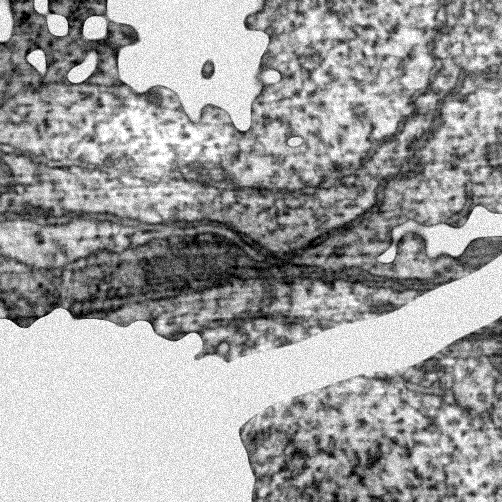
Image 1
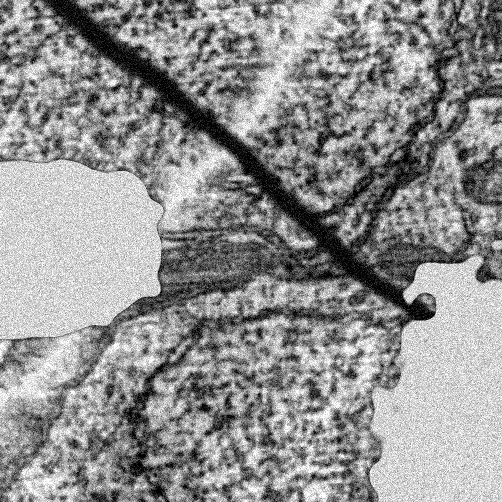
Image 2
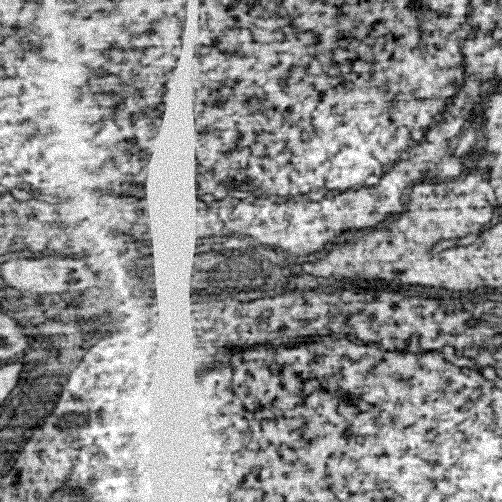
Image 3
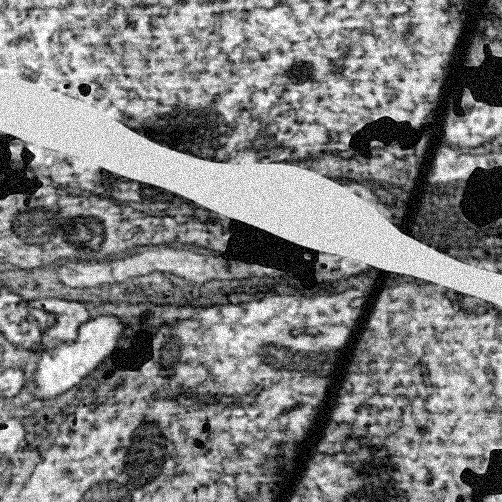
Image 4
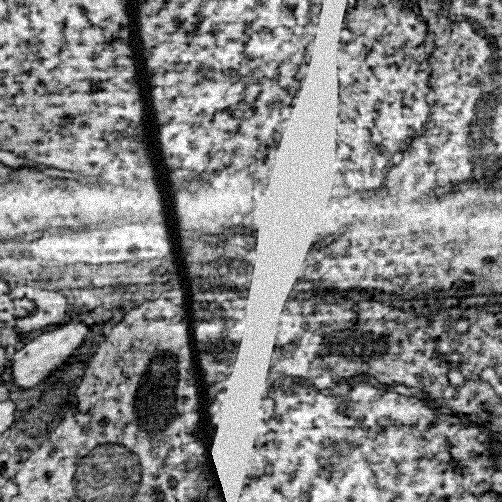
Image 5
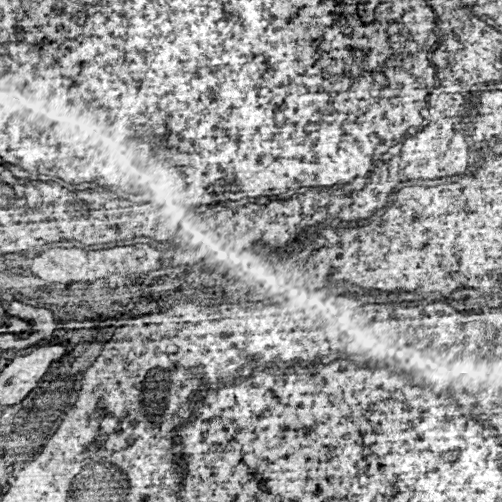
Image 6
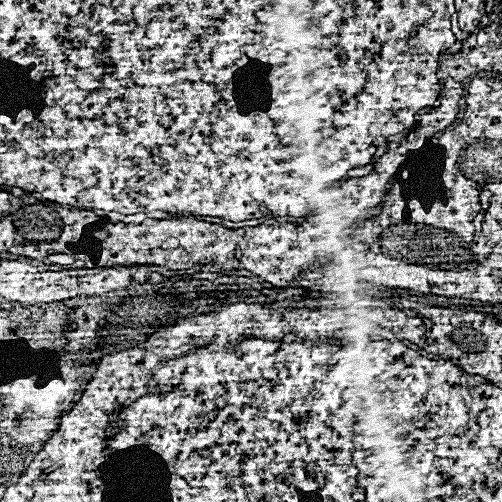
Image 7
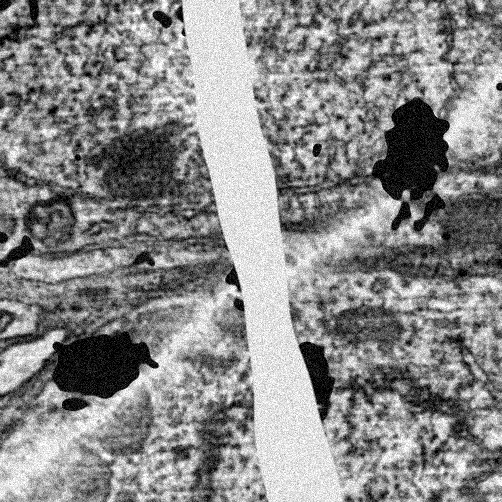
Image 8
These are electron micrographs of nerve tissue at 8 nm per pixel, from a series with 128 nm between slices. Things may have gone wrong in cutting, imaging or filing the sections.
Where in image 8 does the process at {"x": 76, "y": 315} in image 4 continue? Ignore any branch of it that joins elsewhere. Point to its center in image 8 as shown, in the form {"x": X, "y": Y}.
{"x": 25, "y": 320}

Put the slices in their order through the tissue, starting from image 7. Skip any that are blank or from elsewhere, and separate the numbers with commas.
7, 2, 1, 3, 6, 5, 8, 4

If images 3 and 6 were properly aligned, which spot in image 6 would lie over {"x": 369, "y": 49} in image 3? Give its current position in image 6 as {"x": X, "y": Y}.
{"x": 336, "y": 56}

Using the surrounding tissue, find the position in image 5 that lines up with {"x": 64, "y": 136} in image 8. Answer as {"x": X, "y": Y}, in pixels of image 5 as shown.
{"x": 70, "y": 113}

